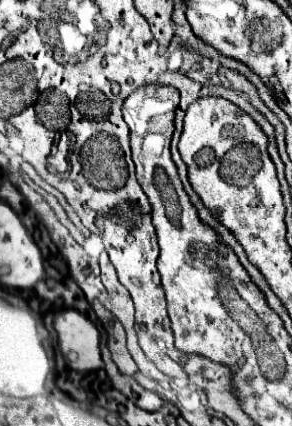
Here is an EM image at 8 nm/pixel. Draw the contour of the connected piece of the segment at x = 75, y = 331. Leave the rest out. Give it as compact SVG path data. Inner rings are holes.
M64 310L54 318L54 330L58 334L58 348L70 370L96 372L104 368L100 332L86 314Z

